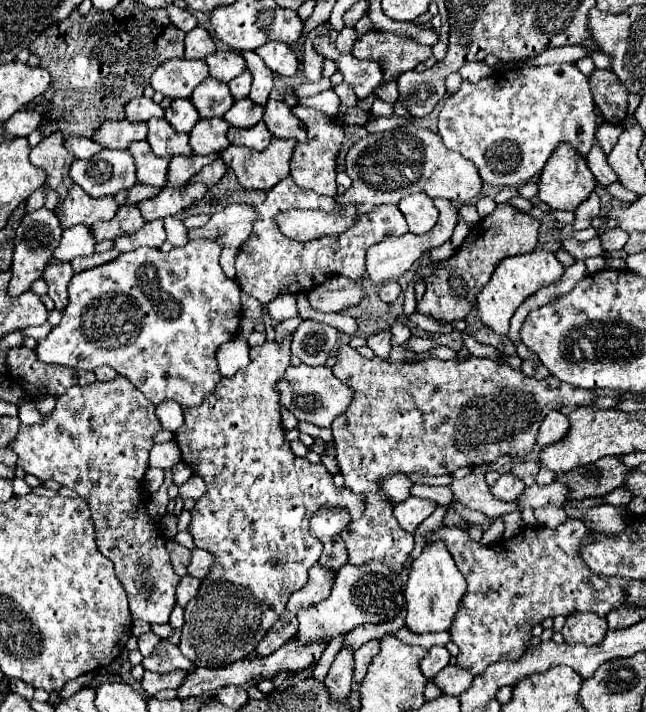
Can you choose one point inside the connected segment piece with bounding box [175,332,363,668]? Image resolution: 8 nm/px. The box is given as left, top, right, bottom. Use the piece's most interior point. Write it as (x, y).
(254, 517)

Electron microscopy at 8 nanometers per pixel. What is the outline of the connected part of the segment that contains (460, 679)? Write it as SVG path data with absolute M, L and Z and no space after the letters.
M449 664L443 672L439 672L433 678L433 684L447 696L461 696L473 682L473 674L469 674L467 670Z

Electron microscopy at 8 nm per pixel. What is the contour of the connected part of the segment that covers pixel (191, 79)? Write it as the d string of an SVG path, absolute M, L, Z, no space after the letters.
M169 60L153 72L151 86L163 96L189 98L207 76L205 60Z

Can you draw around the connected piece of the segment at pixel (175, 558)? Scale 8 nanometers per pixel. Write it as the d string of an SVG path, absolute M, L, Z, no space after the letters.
M167 540L167 552L171 554L171 562L173 562L173 568L179 576L185 576L187 574L187 564L191 560L191 550L187 550L185 546L179 546L177 542Z

